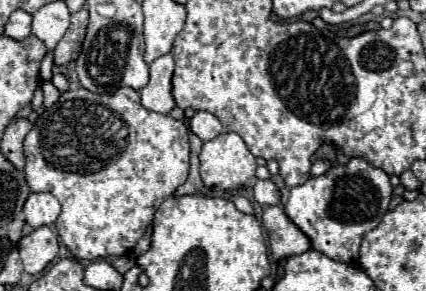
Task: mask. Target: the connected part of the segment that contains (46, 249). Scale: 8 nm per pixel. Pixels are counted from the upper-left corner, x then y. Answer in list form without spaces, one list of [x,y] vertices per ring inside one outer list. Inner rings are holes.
[[[38,227],[18,243],[20,259],[30,275],[38,275],[58,255],[58,235],[50,227]]]

